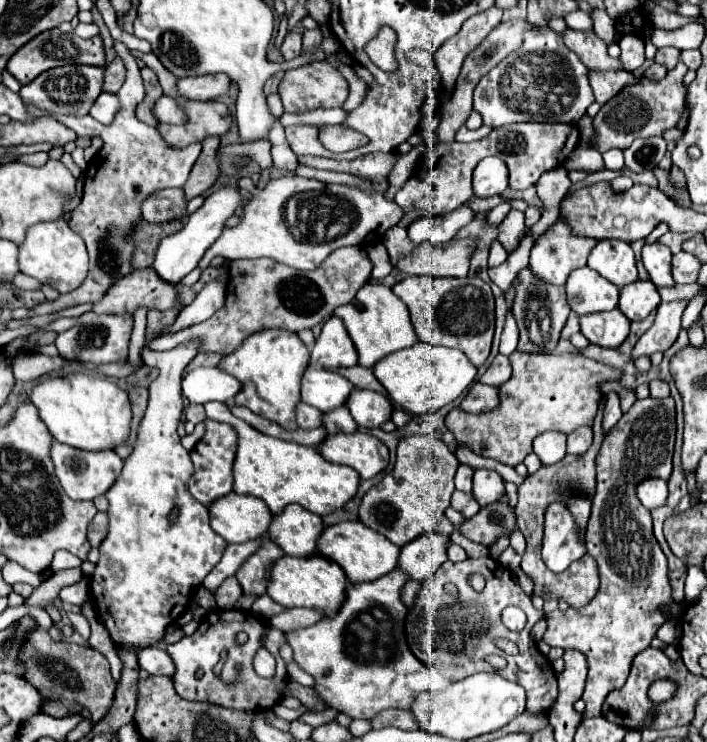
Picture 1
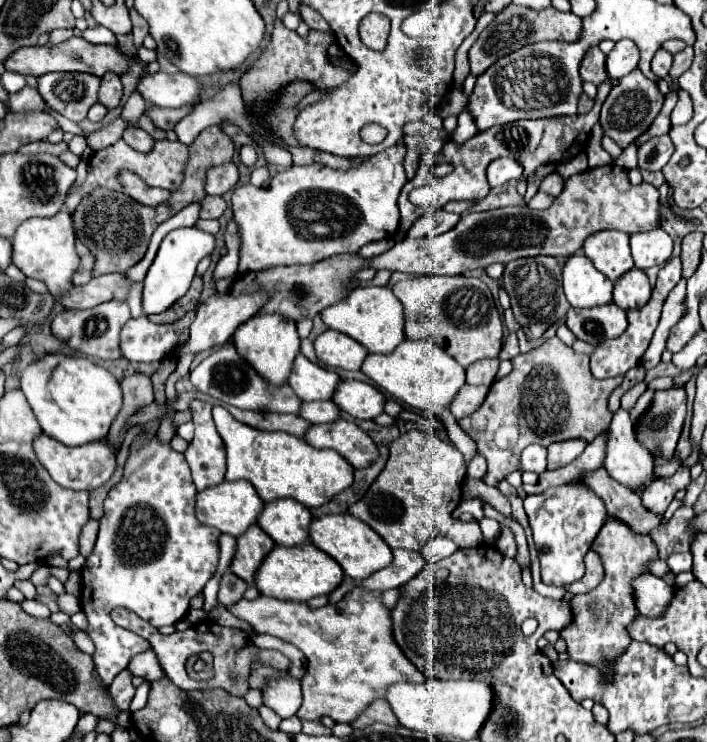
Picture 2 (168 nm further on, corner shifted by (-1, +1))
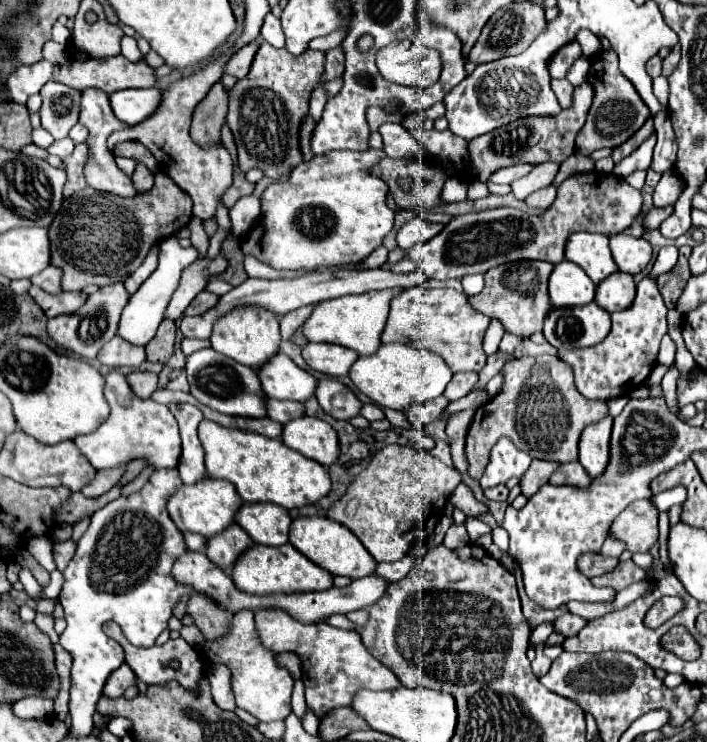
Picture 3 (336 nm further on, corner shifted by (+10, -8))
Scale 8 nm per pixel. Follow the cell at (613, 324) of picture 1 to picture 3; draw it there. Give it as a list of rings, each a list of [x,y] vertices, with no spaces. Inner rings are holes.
[[[595,301],[577,307],[553,307],[543,321],[543,335],[557,349],[597,345],[609,329],[611,317]]]

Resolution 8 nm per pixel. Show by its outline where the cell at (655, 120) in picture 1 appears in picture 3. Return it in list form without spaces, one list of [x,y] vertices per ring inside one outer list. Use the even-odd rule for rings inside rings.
[[[601,49],[589,61],[591,67],[589,67],[587,81],[593,87],[593,103],[581,133],[577,133],[577,143],[575,143],[577,151],[583,155],[591,155],[593,151],[603,147],[613,149],[625,143],[649,119],[649,109],[645,109],[645,103],[641,101],[633,83],[619,71],[617,53],[613,49]]]

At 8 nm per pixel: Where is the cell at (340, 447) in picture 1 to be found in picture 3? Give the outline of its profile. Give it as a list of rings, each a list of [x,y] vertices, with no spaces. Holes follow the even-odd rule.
[[[303,415],[291,419],[283,425],[281,441],[325,467],[337,459],[337,433],[329,423],[317,417]]]

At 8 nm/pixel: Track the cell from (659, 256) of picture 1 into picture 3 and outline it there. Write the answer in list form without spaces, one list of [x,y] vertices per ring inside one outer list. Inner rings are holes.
[[[617,233],[609,237],[609,247],[617,267],[625,273],[641,273],[651,261],[651,245],[645,239]]]

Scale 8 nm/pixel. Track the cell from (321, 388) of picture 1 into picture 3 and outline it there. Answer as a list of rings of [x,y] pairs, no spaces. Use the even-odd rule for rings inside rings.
[[[277,353],[265,365],[257,369],[261,387],[267,397],[307,401],[315,395],[317,379],[307,371],[299,369],[287,355]]]

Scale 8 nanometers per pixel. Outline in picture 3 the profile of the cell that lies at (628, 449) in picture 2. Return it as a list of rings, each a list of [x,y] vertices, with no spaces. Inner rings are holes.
[[[605,417],[597,423],[591,423],[583,429],[579,439],[579,463],[585,467],[589,477],[597,477],[603,473],[609,461],[609,433],[611,433],[611,417]]]

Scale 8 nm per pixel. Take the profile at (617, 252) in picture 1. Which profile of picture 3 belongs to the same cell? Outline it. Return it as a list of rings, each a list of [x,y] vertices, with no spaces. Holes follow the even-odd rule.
[[[573,233],[565,245],[565,259],[577,263],[591,277],[593,283],[603,281],[617,265],[611,257],[609,237],[599,233]]]

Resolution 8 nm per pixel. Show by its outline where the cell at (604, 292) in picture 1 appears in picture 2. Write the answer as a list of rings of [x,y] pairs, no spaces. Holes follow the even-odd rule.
[[[574,254],[564,266],[564,294],[576,308],[594,308],[612,302],[614,284],[600,274],[584,254]]]

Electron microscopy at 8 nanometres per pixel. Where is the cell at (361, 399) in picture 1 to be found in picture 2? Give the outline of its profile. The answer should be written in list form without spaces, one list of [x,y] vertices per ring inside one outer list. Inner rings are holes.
[[[342,380],[332,400],[340,406],[340,410],[360,420],[374,420],[378,414],[384,412],[386,402],[384,394],[376,390],[372,384],[356,380]]]

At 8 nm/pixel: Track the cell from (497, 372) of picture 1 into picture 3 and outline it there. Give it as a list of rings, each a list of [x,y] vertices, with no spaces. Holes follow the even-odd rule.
[[[455,373],[443,395],[449,401],[461,399],[461,397],[465,397],[475,387],[475,383],[477,383],[477,373]]]

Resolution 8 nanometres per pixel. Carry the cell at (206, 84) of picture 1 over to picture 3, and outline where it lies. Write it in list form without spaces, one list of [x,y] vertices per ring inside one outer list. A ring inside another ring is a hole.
[[[129,89],[129,91],[117,91],[109,95],[111,109],[115,117],[125,125],[137,125],[137,121],[143,121],[153,113],[153,109],[159,105],[161,91],[155,89]]]

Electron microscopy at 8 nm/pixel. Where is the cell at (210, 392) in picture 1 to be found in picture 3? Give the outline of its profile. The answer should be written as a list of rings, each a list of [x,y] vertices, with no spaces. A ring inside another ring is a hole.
[[[209,347],[209,349],[201,349],[201,351],[187,355],[185,373],[187,373],[189,387],[191,387],[191,395],[203,405],[219,413],[233,415],[233,417],[265,415],[265,393],[261,389],[261,383],[257,381],[255,369],[241,365]]]

